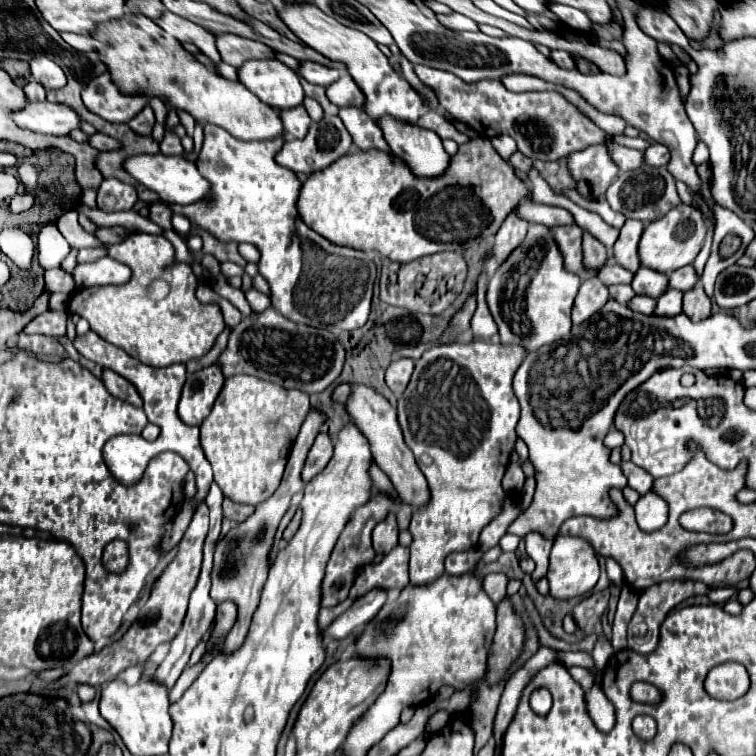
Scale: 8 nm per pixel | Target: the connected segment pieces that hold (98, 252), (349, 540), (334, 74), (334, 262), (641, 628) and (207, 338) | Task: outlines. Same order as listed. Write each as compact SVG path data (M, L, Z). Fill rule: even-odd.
M81 249L77 253L77 263L91 263L105 257L105 249Z
M371 497L371 501L363 507L359 507L351 521L347 523L347 527L343 529L343 533L339 535L337 543L335 543L335 549L331 553L331 559L327 563L327 571L325 571L325 577L323 577L323 583L321 583L321 607L335 607L339 605L341 601L347 599L349 595L349 589L359 573L359 569L363 565L369 565L375 557L375 551L373 551L373 545L371 545L371 531L375 527L375 523L379 523L387 511L395 511L397 505L387 499L387 497Z
M305 61L301 63L301 69L299 69L299 75L305 77L309 83L315 83L315 85L331 85L339 79L339 71L337 69L329 69L329 67L323 67L319 63L313 63L313 61Z
M211 123L203 125L203 129L205 129L205 141L197 157L197 169L211 183L211 199L207 199L207 203L193 203L187 207L169 205L171 211L185 215L191 221L191 225L201 227L221 243L247 241L259 247L261 251L259 273L269 283L271 305L283 317L319 329L325 329L329 325L343 327L347 331L363 327L367 323L371 311L371 299L373 299L373 285L375 285L373 259L365 251L341 247L327 241L325 237L321 237L319 233L315 233L303 223L303 219L297 213L301 181L291 169L277 165L273 159L275 153L287 141L287 137L281 135L279 139L257 143L257 141L239 141L233 135L227 135L227 131L223 131L221 127L215 127Z
M663 581L663 583L657 583L649 589L645 589L639 597L639 605L637 605L637 611L629 623L629 647L637 653L651 653L657 649L657 643L659 643L659 627L663 623L663 619L667 617L667 613L681 601L685 601L687 597L691 595L707 595L710 600L719 602L725 602L735 594L736 590L732 587L719 587L718 589L710 588L705 583L693 583L693 581L685 581L685 583L679 583L679 581Z
M129 233L123 241L115 245L107 245L107 250L111 258L131 267L133 271L131 281L125 285L103 285L103 287L79 289L69 299L69 311L85 317L91 329L103 335L105 341L119 345L125 353L129 353L131 357L151 367L169 367L171 363L187 363L191 359L201 359L213 347L219 333L225 329L223 313L217 303L201 303L195 297L199 279L187 263L173 261L173 255L175 255L173 245L163 235Z

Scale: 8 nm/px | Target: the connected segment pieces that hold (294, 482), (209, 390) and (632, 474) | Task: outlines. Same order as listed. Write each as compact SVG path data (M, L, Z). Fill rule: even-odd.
M311 407L295 443L293 443L293 449L291 449L291 455L289 455L289 461L287 461L287 467L285 467L285 473L283 473L283 481L279 485L279 489L275 491L275 495L271 495L265 503L259 503L255 513L239 523L237 527L233 527L223 539L219 539L217 547L215 547L215 565L213 565L213 573L211 573L211 579L213 579L213 585L211 585L211 599L215 603L221 603L225 599L233 599L237 605L239 605L239 617L237 617L237 623L235 627L231 629L231 633L227 635L227 641L223 645L223 653L225 655L231 655L231 651L237 651L241 645L243 645L243 639L247 637L247 631L249 631L249 625L251 625L251 617L259 605L259 595L261 595L261 589L263 589L263 583L267 579L267 557L269 557L269 549L271 549L271 543L273 543L273 535L275 535L275 529L283 517L283 511L289 509L289 501L291 497L301 491L305 487L303 479L301 479L301 471L303 471L303 463L307 459L307 453L319 433L319 429L323 427L325 423L325 415L317 409L317 407ZM261 527L267 527L267 535L263 537L261 543L255 543L257 541L257 533Z
M217 363L189 375L179 401L179 417L187 425L201 425L209 415L223 383L225 377Z
M621 463L621 467L623 467L623 473L625 473L625 477L629 479L629 485L633 487L633 489L637 489L641 495L643 493L647 493L647 491L651 491L651 487L653 487L653 477L645 471L645 469L641 469L639 465L635 465L635 463Z

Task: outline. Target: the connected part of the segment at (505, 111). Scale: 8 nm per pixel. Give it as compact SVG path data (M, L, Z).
M425 65L413 67L419 81L433 89L439 105L455 119L467 123L481 137L511 135L523 155L541 161L557 161L573 151L581 151L589 145L605 143L611 139L609 133L599 129L589 117L585 117L573 103L567 103L557 91L543 93L511 93L501 81L485 79L477 83L465 83L457 75L447 71L431 69Z

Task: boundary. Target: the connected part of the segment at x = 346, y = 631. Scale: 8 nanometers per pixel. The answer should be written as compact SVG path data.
M373 589L369 593L359 597L355 603L351 605L351 609L347 609L343 615L339 615L325 631L323 637L331 637L331 639L345 639L347 635L351 635L357 629L363 629L365 623L369 623L379 609L386 602L387 593L382 589Z

